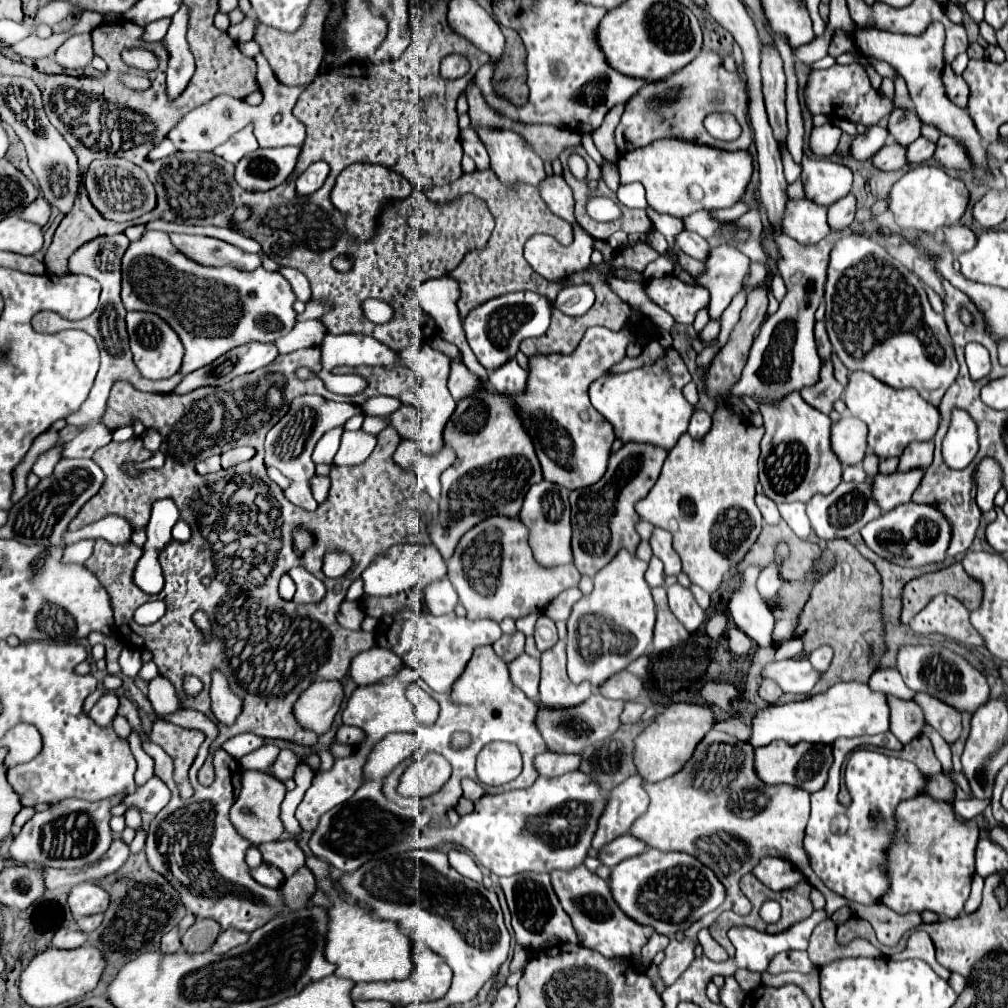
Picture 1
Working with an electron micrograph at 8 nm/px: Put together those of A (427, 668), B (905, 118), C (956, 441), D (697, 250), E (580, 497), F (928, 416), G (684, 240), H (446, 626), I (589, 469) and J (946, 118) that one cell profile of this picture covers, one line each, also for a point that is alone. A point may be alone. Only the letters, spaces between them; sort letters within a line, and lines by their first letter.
A H
B
C
D G
E
F
I
J

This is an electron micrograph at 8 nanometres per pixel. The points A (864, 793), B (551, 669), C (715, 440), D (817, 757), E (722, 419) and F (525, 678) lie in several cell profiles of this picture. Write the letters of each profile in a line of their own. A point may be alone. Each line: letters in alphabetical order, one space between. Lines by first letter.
A
B
C E
D
F

